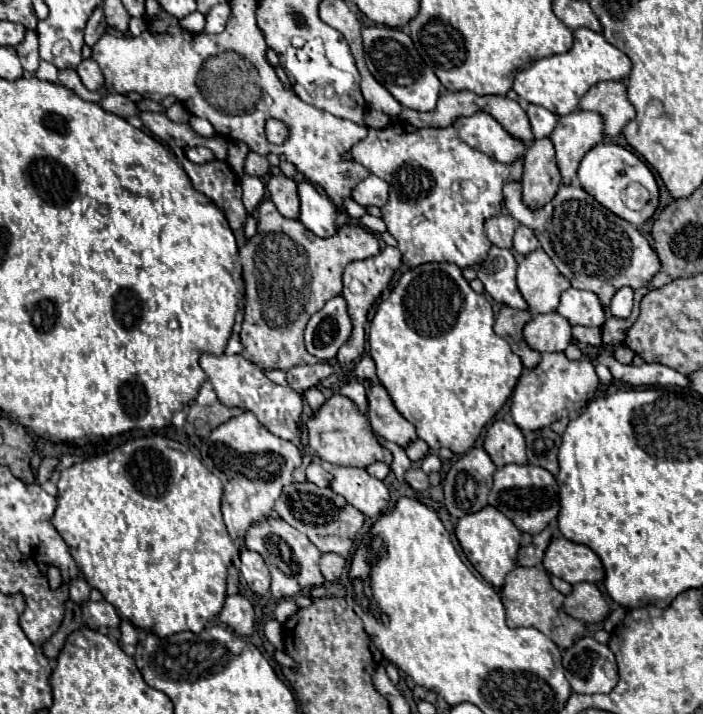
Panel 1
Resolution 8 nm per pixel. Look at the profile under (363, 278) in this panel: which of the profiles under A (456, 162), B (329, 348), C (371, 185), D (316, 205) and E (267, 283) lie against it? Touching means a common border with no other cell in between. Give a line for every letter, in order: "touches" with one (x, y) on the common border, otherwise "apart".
A: touches (400, 254)
B: touches (351, 321)
C: apart
D: apart
E: touches (351, 262)

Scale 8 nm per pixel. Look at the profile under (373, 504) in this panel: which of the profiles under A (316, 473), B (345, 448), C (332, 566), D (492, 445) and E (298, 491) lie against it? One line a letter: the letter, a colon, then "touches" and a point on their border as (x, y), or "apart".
A: touches (332, 475)
B: touches (347, 466)
C: apart
D: apart
E: touches (349, 502)

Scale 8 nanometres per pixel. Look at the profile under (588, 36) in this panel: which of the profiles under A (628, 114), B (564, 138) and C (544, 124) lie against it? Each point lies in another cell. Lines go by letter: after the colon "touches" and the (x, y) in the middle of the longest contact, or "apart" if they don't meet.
A: touches (593, 86)
B: touches (568, 113)
C: touches (545, 108)

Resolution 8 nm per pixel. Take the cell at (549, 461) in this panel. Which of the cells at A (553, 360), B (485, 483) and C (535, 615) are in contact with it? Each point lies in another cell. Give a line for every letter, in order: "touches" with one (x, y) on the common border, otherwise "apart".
A: touches (537, 428)
B: apart
C: apart

